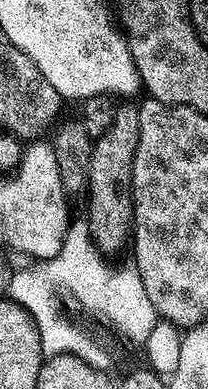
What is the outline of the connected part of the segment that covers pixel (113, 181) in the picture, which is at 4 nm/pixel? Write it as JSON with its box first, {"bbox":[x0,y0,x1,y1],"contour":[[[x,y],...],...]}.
{"bbox":[86,103,139,254],"contour":[[[121,103],[114,114],[114,122],[110,122],[110,130],[94,140],[86,191],[86,219],[92,243],[104,254],[127,249],[132,238],[132,163],[138,150],[139,113],[135,103]]]}

